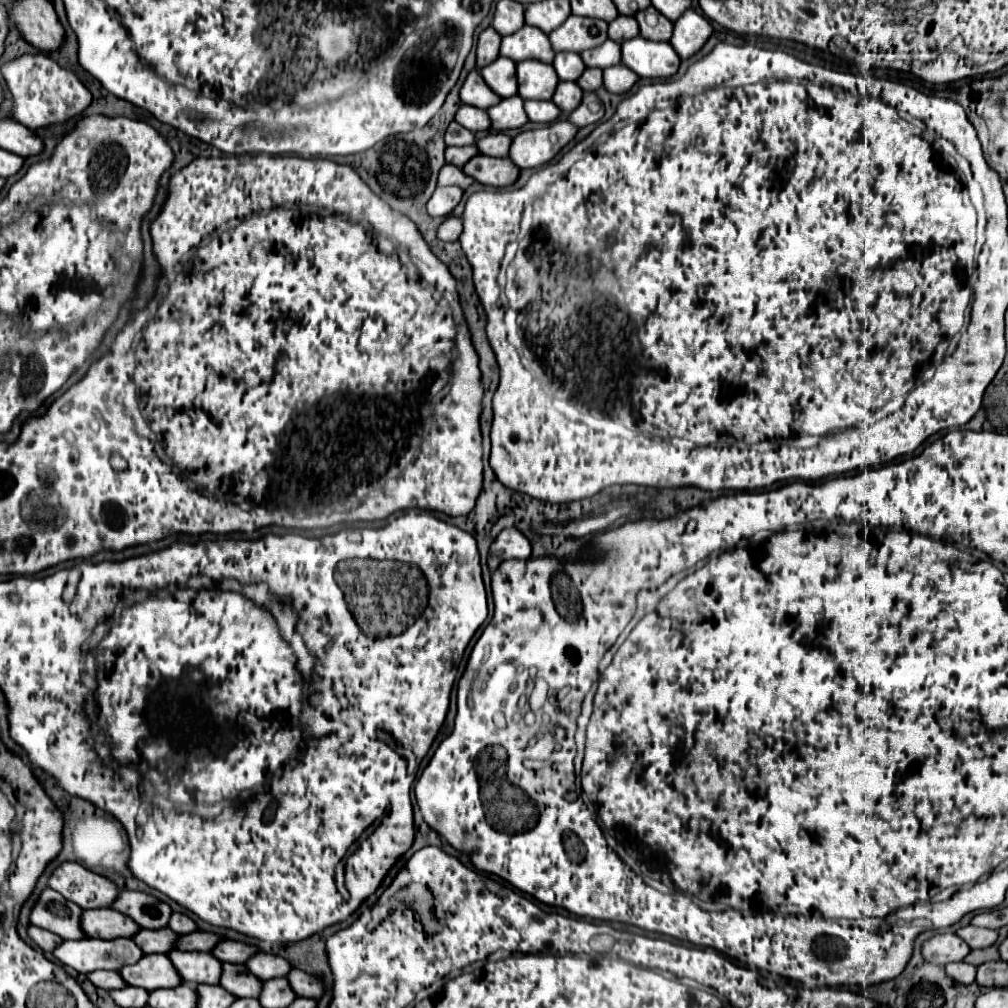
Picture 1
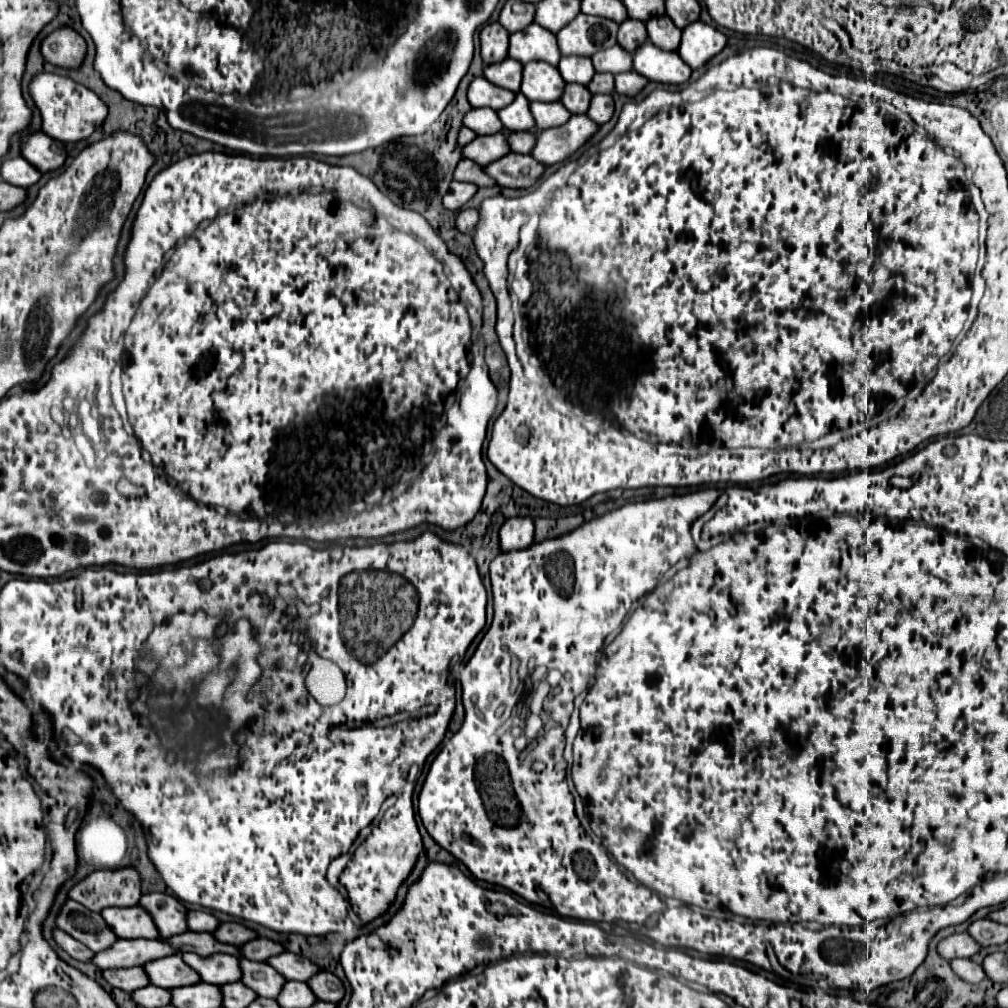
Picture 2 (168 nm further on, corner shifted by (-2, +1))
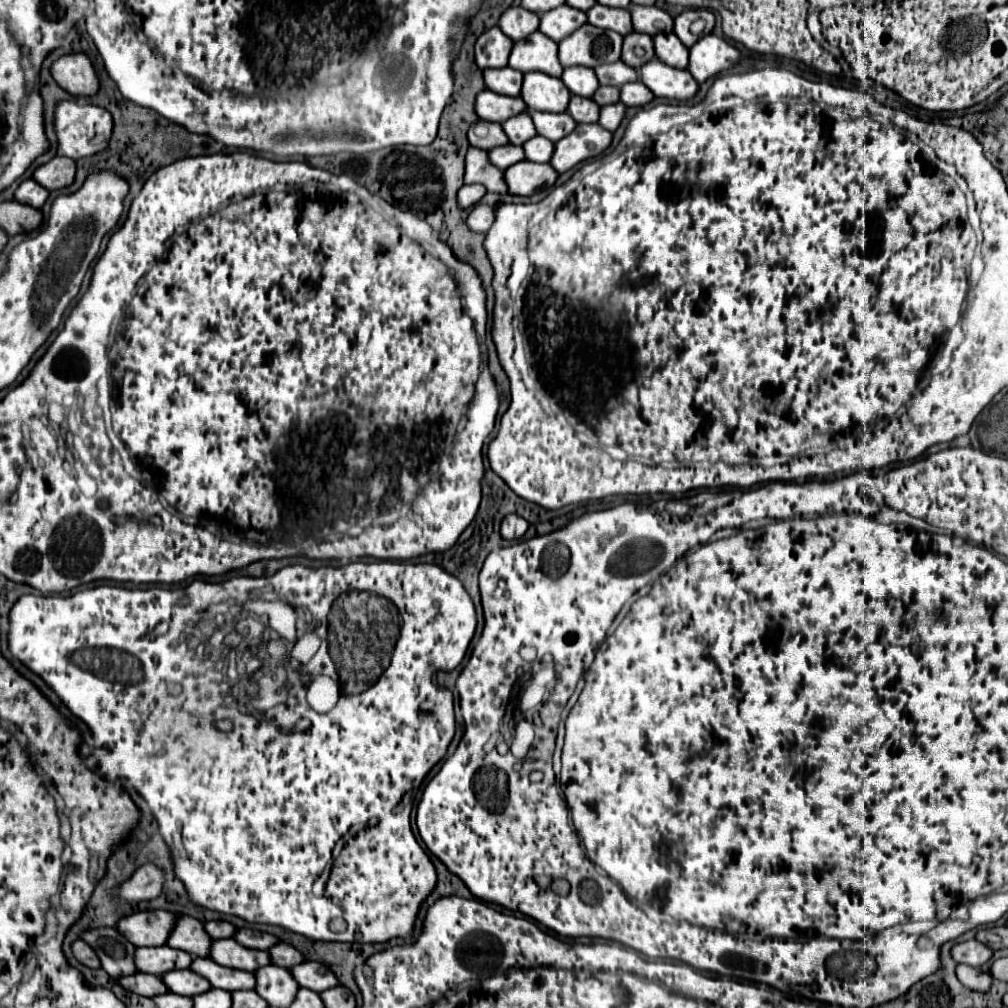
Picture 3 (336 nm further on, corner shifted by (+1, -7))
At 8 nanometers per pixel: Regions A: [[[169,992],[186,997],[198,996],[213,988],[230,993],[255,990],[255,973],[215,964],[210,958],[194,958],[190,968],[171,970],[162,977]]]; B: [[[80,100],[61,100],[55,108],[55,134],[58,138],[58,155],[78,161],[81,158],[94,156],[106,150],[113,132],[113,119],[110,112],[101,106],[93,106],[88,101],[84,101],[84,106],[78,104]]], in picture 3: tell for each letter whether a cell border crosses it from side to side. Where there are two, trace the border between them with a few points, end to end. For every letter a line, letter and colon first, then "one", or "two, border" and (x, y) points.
A: two, border (189, 968), (202, 975), (211, 986)
B: one

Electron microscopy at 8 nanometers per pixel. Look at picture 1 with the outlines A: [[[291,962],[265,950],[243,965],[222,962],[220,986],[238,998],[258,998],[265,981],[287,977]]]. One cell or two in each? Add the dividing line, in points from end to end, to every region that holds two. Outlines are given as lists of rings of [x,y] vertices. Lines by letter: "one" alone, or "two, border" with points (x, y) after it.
A: two, border (244, 964), (254, 974), (263, 982)

